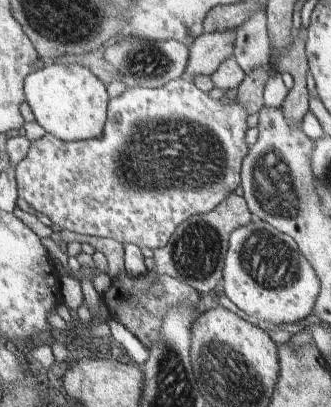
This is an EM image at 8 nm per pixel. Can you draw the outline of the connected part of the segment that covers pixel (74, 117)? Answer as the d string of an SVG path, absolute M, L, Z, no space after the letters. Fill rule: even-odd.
M49 63L26 78L25 92L35 120L47 133L65 142L101 138L104 133L111 99L107 85L89 66L79 63Z

